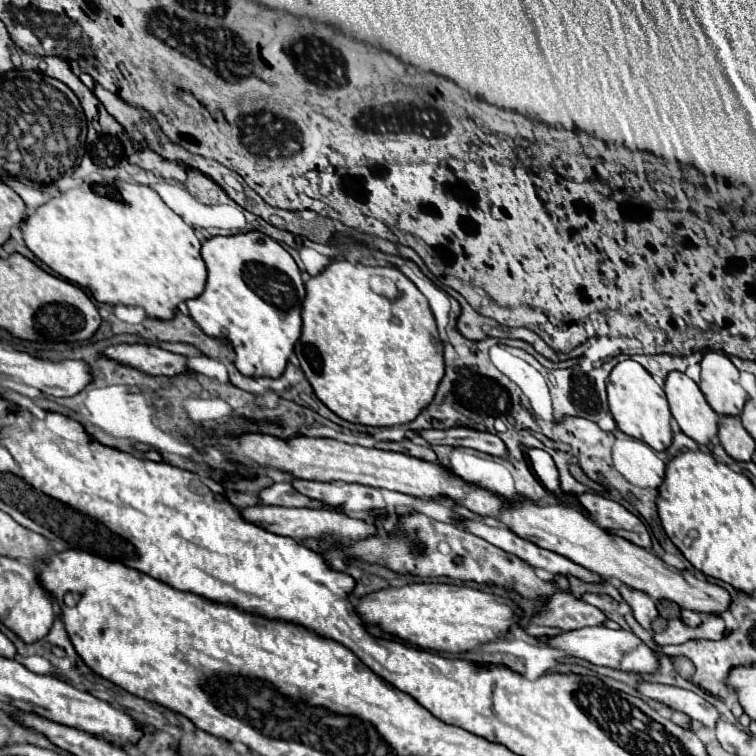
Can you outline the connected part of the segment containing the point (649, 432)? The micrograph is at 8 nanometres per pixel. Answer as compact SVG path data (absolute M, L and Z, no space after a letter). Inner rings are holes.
M625 359L617 363L609 375L607 395L609 395L611 415L623 433L639 441L645 441L655 451L665 451L671 445L671 439L673 439L671 425L669 425L671 411L667 405L665 391L655 383L651 373L643 365L639 365L633 359Z

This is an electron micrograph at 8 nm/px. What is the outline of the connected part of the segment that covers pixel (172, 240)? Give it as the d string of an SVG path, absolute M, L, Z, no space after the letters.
M121 179L103 181L101 185L83 183L81 187L69 189L37 207L19 227L25 245L37 259L51 267L59 277L85 287L101 303L139 305L149 317L171 319L181 301L199 297L205 289L207 269L199 253L201 241L193 227L169 209L149 185L125 183Z

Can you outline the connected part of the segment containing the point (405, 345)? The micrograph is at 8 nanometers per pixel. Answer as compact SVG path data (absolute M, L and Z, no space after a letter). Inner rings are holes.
M347 259L331 261L319 275L305 275L305 299L301 307L303 329L295 345L299 365L315 395L341 419L361 425L391 427L413 421L435 397L445 373L443 345L437 339L437 325L429 301L399 269L369 267ZM371 275L385 275L395 281L399 295L391 301L369 289Z

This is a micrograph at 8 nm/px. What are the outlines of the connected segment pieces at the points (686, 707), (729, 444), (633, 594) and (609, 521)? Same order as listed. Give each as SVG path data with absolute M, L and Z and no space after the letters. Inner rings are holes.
M639 683L637 691L643 697L657 699L657 701L665 703L667 707L689 715L693 721L699 721L709 729L715 729L717 721L721 719L721 713L709 701L705 701L701 695L687 691L687 689L679 689L679 687L671 687L671 685L659 685L659 683Z
M739 417L719 419L719 441L723 449L737 461L751 461L755 453L755 441L747 433Z
M621 585L619 593L621 593L621 597L631 605L635 619L637 619L645 629L651 629L651 621L659 615L659 613L657 613L657 607L655 607L655 599L651 599L647 593L637 591L637 589L631 589L631 587L627 587L627 585Z
M585 493L579 497L579 503L589 511L591 519L605 531L619 535L643 549L651 549L651 535L645 527L645 523L629 513L623 505L617 501L611 501L607 497Z

